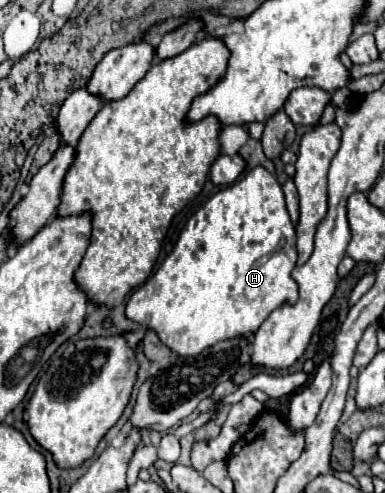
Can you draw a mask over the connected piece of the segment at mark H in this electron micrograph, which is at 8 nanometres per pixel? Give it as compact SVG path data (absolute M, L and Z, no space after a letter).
M258 165L230 187L218 191L188 219L172 253L158 271L132 293L126 305L126 317L136 323L146 321L148 327L158 333L160 341L178 355L202 353L216 341L256 333L268 313L284 305L284 301L296 301L298 285L290 275L296 257L296 227L290 221L282 185L272 173Z

